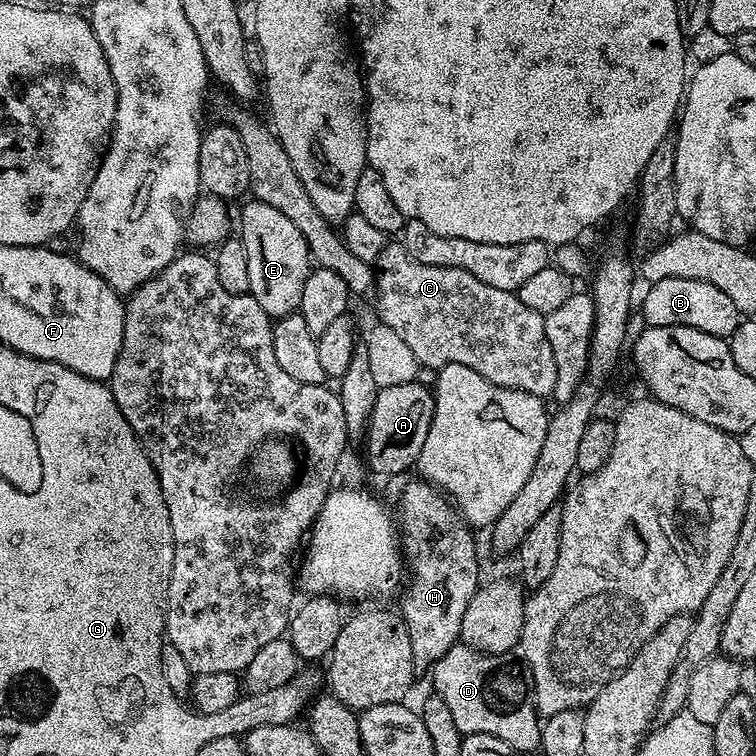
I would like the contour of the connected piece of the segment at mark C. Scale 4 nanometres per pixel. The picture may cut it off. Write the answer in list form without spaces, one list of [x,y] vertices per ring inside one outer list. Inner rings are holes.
[[[385,243],[374,265],[376,286],[376,312],[379,323],[390,326],[394,334],[402,337],[410,346],[414,358],[425,369],[438,370],[447,364],[470,366],[482,378],[503,388],[522,390],[541,398],[551,397],[554,390],[554,350],[544,340],[544,317],[538,315],[516,293],[497,290],[478,282],[474,274],[458,270],[454,266],[426,266],[426,262],[414,262],[406,254],[403,243]]]

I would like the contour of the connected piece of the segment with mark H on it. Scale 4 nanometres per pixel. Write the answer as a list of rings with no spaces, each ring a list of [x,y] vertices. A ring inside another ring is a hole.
[[[415,478],[400,492],[400,516],[398,512],[398,535],[402,541],[402,556],[406,561],[407,577],[404,592],[404,605],[398,608],[399,615],[406,622],[406,630],[410,634],[410,650],[412,651],[413,669],[431,669],[432,665],[458,643],[462,628],[462,614],[466,614],[466,606],[470,606],[470,598],[474,598],[476,589],[482,583],[480,564],[476,561],[476,540],[473,529],[460,514],[459,508],[449,497],[445,496],[436,485],[429,480]]]

